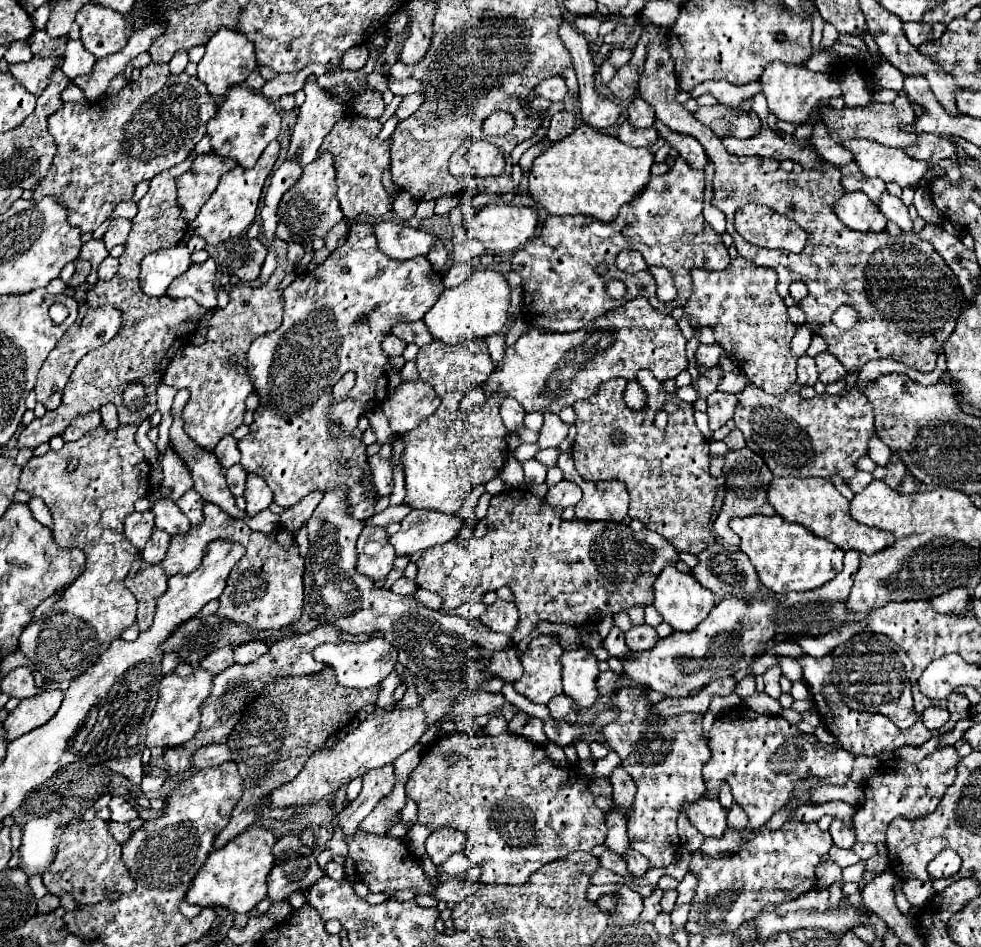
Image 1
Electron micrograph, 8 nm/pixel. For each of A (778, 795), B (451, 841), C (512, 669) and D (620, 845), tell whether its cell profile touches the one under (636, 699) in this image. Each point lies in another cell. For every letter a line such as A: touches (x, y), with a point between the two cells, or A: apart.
A: touches (706, 763)
B: apart
C: apart
D: touches (628, 835)

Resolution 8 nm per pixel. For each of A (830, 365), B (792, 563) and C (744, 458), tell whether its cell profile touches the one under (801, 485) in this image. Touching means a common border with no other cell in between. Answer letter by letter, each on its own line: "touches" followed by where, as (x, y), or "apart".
A: apart
B: touches (811, 530)
C: touches (766, 497)

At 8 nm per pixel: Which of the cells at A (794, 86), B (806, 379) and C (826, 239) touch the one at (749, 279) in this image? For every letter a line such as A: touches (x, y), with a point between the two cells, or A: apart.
A: apart
B: touches (795, 372)
C: touches (770, 268)

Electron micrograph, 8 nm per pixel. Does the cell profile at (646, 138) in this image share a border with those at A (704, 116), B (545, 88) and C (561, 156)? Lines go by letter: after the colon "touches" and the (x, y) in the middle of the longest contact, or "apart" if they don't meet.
A: apart
B: apart
C: touches (629, 144)

